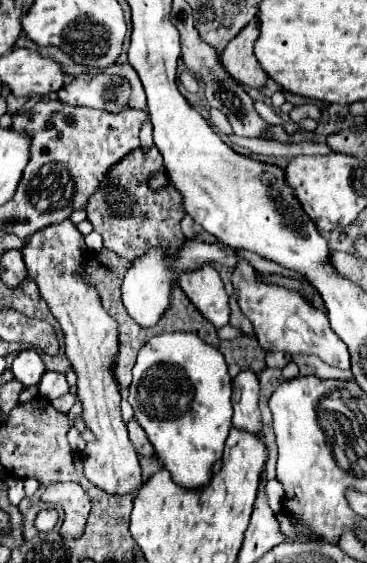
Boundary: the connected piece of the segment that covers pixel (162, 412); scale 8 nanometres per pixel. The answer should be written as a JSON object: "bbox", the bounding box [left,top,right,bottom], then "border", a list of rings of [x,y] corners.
{"bbox":[128,334,232,490],"border":[[[160,334],[150,338],[140,350],[132,374],[134,380],[130,384],[128,402],[132,404],[134,418],[144,428],[162,466],[170,472],[172,480],[186,490],[208,486],[212,480],[212,466],[218,458],[222,458],[224,440],[232,428],[232,378],[228,374],[224,356],[214,346],[208,346],[204,340],[200,340],[196,334]]]}

